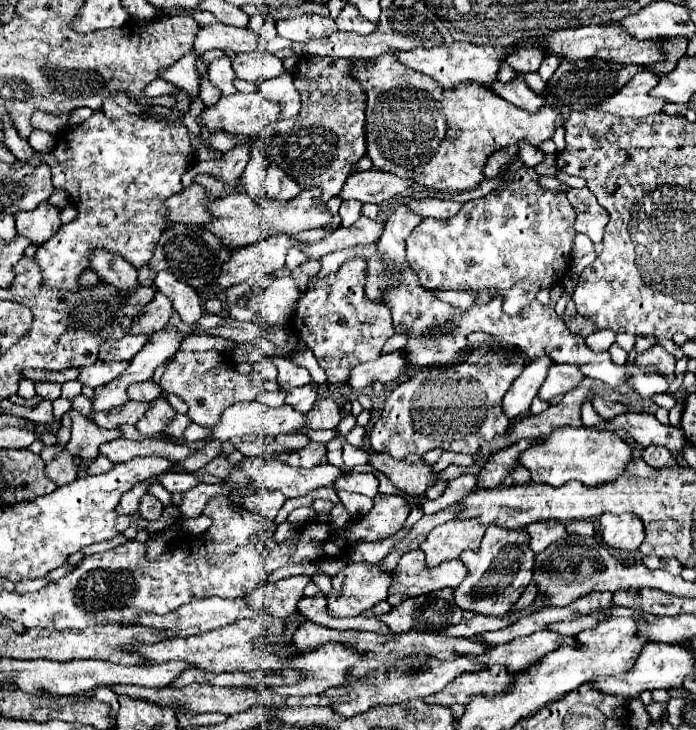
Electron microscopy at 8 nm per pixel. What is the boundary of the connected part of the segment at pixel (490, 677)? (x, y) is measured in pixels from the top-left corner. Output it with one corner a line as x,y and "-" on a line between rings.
487,664
483,666
479,672
465,672
463,676
459,676
459,680
453,680
443,692
429,696
425,702
433,702
433,704
441,704
441,706
453,706
453,704
461,704
467,706
471,702
471,696
475,694
487,694
487,696
495,696
501,690
505,690
507,686
497,684
495,676
501,674
501,666
499,664

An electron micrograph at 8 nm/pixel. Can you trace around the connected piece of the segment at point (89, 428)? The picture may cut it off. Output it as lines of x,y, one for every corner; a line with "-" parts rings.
69,408
69,416
71,416
73,424
71,424
71,440
69,440
67,448
73,454
81,456
83,460
95,460
101,444
123,436
123,432
117,430
117,428
107,430
107,428
101,428
101,426
93,424
81,412
77,412
75,408

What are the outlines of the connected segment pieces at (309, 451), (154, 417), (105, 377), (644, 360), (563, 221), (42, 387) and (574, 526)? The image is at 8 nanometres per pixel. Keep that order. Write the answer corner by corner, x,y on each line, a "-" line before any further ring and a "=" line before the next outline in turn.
311,442
309,446
295,450
289,454
289,458
285,460
285,464
291,464
295,468
313,468
315,464
319,464
321,456
325,456
325,444
323,442
=
163,392
163,396
157,396
155,402
149,402
149,408
143,414
143,420
137,422
137,430
149,436
159,434
173,420
173,416
175,416
175,410
169,406
167,394
=
97,360
95,364
81,368
81,374
79,374
77,380
81,384
97,388
101,384
115,380
121,374
121,370
125,370
127,366
129,366
129,362
101,362
101,360
=
651,346
649,350
637,354
635,362
639,366
651,366
651,364
655,364
663,374
673,374
673,370
675,370
675,356
669,354
661,346
=
523,166
505,176
507,186
497,188
483,198
465,202
453,218
423,218
407,238
407,262
417,272
421,284
429,290
477,290
477,304
489,302
493,296
503,296
503,310
507,314
519,314
535,300
539,290
551,288
569,276
571,248
577,234
573,228
575,210
565,192
541,188
537,182
539,176
533,168
=
37,382
35,384
35,392
39,396
43,396
45,400
53,402
53,400
57,400
61,396
61,386
59,384
51,384
51,382
=
574,520
566,523
569,535
591,538
595,536
595,529
591,522
586,520

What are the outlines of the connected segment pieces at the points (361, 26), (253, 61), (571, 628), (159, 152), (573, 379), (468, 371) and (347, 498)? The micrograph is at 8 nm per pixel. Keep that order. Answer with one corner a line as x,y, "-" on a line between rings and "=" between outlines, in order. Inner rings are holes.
345,4
345,8
341,10
341,14
337,16
335,22
337,22
339,30
349,30
349,32
357,32
357,34
371,34
375,30
375,24
369,22
367,18
363,18
353,4
=
269,53
235,54
235,58
231,58
231,64
239,78
247,78
247,81
252,82
275,78
286,71
283,62
=
575,616
571,620
561,620
549,626
549,630
555,630
559,634
567,634
567,636
575,636
583,630
589,630
597,624
597,616
=
95,112
91,118
87,118
87,120
81,122
79,126
73,126
73,128
65,130
65,132
59,136
59,140
55,142
53,152
43,154
43,162
49,164
51,170
53,170
53,186
55,186
55,188
61,188
61,190
65,190
65,192
69,194
73,206
77,208
77,217
74,221
69,222
69,224
63,224
61,230
59,230
51,240
47,240
43,246
37,248
35,260
37,260
37,264
39,264
41,272
43,272
43,286
45,286
45,288
75,292
75,290
79,290
79,276
81,276
85,270
91,270
89,254
91,254
91,250
95,250
95,248
103,248
103,250
107,250
107,252
111,252
111,254
123,256
129,264
133,264
133,268
141,268
141,266
145,266
145,264
151,260
153,248
155,248
155,244
157,244
161,232
167,228
167,212
165,212
163,202
165,202
169,196
181,192
181,176
183,176
183,172
193,164
193,146
191,146
191,140
189,140
189,136
187,136
187,128
185,128
183,124
177,126
175,122
161,120
161,118
153,118
153,116
143,116
143,114
125,114
125,116
117,118
117,120
113,120
113,118
107,118
103,112
-
127,226
135,226
135,228
131,228
131,230
137,230
137,234
127,234
=
553,364
547,372
543,386
539,388
539,398
551,400
557,394
565,394
577,388
581,380
583,374
579,372
579,368
575,368
575,364
=
475,350
467,360
453,368
425,368
417,372
413,380
407,380
393,388
385,402
385,416
381,416
369,442
375,452
387,452
397,460
409,454
423,456
433,448
473,454
479,450
479,438
491,440
505,434
509,420
501,410
503,394
513,380
521,374
525,362
513,350
-
511,354
511,356
509,356
=
337,492
341,498
341,504
347,508
351,518
365,516
371,510
371,498
359,496
359,494
349,494
349,492

